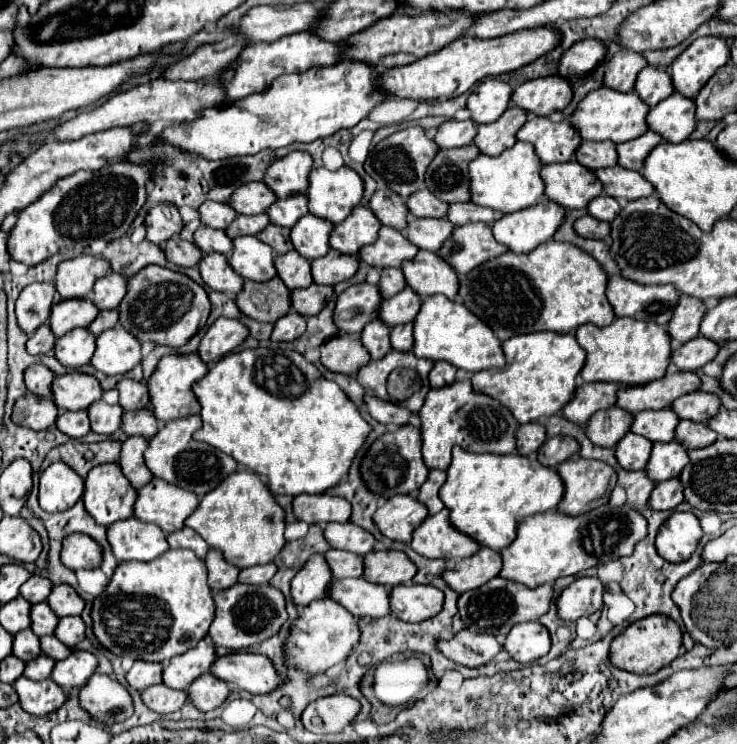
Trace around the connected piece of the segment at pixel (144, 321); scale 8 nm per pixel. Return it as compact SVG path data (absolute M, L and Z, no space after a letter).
M146 266L130 278L128 292L118 310L120 324L140 342L150 340L154 344L178 348L206 326L210 316L210 300L206 290L186 274L162 266Z

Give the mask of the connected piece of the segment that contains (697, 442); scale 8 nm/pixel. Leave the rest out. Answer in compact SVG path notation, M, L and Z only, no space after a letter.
M682 420L676 428L676 438L680 444L684 444L688 450L694 448L706 448L718 440L716 432L706 426L706 422L692 422Z

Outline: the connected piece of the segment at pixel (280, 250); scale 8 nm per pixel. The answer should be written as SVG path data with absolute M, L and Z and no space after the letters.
M270 224L270 226L266 226L266 228L258 234L258 238L260 238L262 242L266 242L268 246L272 246L274 254L286 254L286 250L292 250L292 248L294 248L294 246L290 244L290 230L288 230L288 228L282 228L282 226Z

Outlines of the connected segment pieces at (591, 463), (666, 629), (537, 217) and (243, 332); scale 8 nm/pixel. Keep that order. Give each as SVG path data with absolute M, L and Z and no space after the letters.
M580 456L558 464L556 470L566 486L558 510L572 516L594 508L610 490L610 480L616 474L610 464Z
M652 614L648 618L642 618L638 622L632 622L614 642L612 642L612 664L634 672L634 674L654 674L660 668L668 666L680 652L682 646L682 628L664 614Z
M540 200L538 204L518 210L514 214L504 214L492 226L494 238L506 244L512 252L524 254L550 240L554 232L562 226L566 210L552 200Z
M218 318L202 338L198 346L198 354L206 364L216 362L222 356L230 354L234 348L238 348L248 336L250 336L250 330L240 320Z

